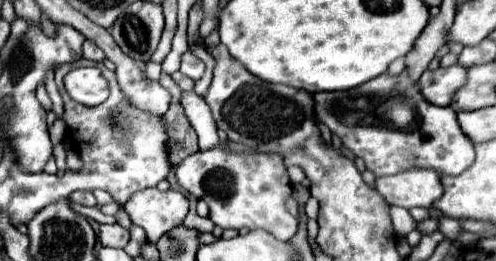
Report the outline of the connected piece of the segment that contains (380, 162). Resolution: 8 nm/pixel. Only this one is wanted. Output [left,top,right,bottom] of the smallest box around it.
[314,71,474,177]

